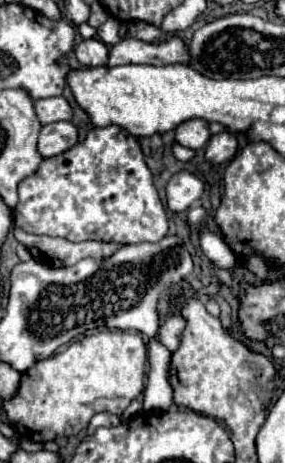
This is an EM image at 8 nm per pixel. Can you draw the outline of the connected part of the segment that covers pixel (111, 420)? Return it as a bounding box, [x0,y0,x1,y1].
[86,413,122,437]

